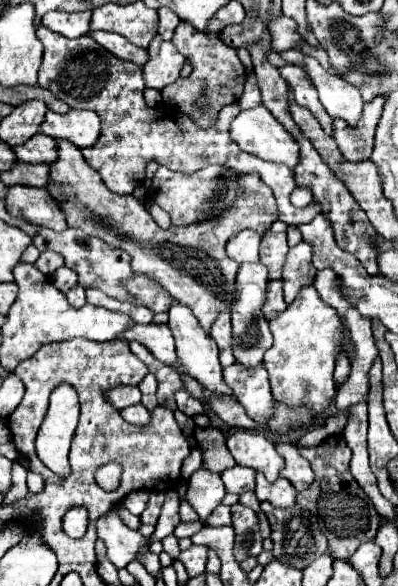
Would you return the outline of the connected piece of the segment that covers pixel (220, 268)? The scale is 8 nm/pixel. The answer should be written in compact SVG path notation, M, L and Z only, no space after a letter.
M58 141L58 161L50 165L50 183L46 189L60 203L70 227L82 229L92 237L100 237L108 245L124 249L132 255L132 267L154 277L180 305L186 305L196 315L202 329L210 333L212 321L220 311L230 309L234 297L238 265L226 255L224 247L228 237L242 229L264 233L278 219L272 189L260 179L258 173L242 173L238 177L238 185L240 193L234 205L224 209L220 217L164 231L152 221L150 213L138 199L108 191L100 173L86 163L76 145Z

